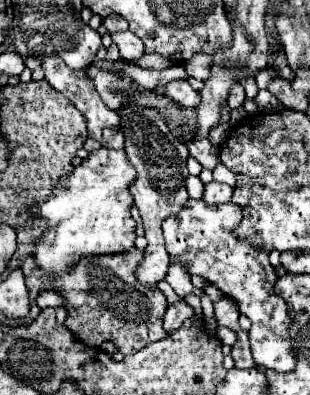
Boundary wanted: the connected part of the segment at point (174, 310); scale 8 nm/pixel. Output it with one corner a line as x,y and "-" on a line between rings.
178,301
178,303
172,303
168,305
168,311
164,315
164,329
168,333
176,331
188,317
192,317
192,307
184,301

